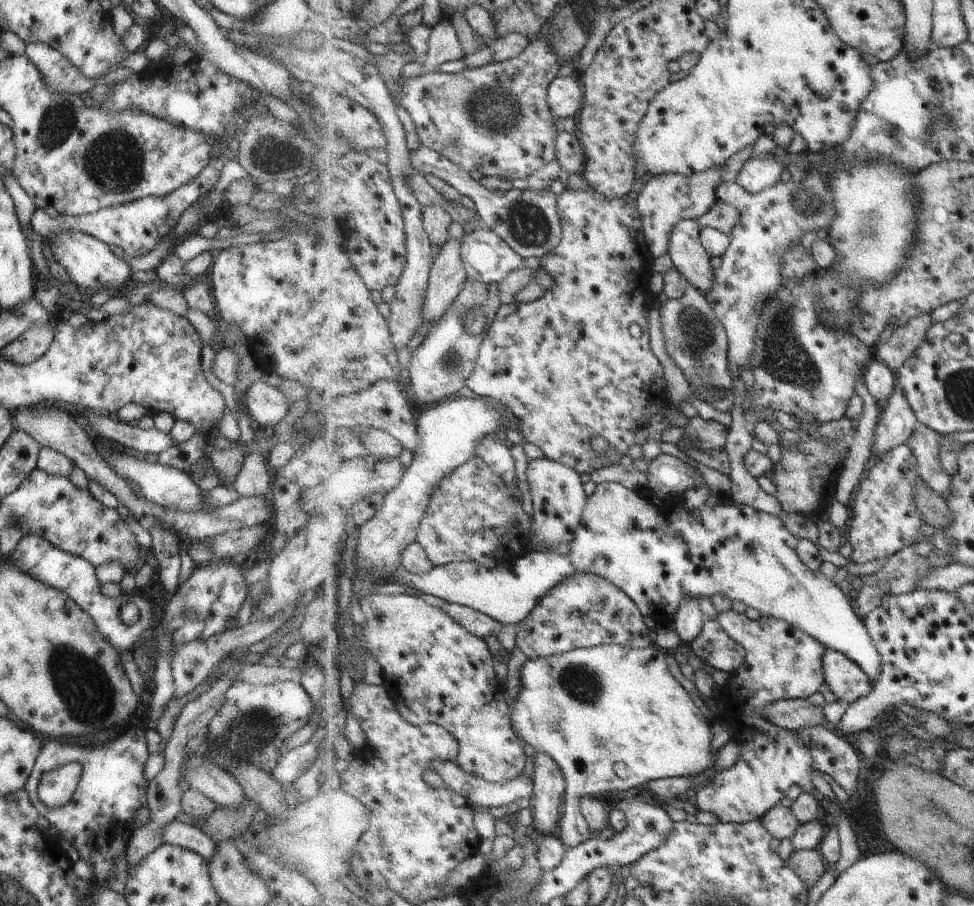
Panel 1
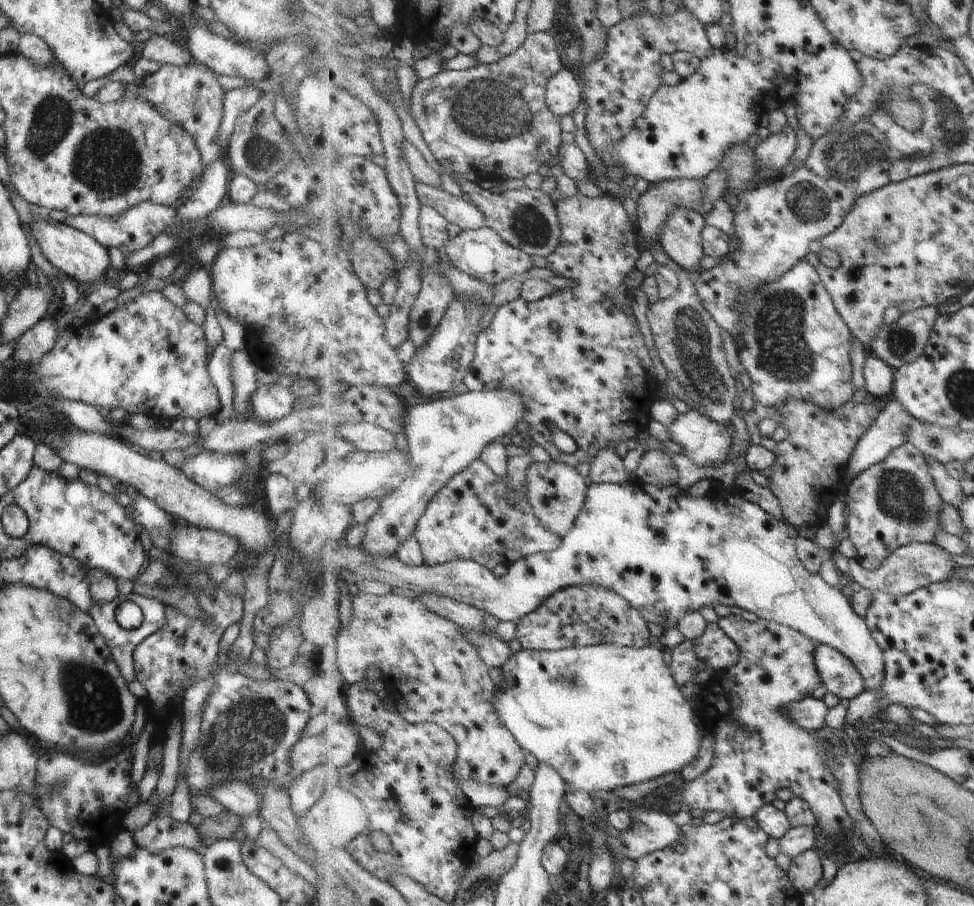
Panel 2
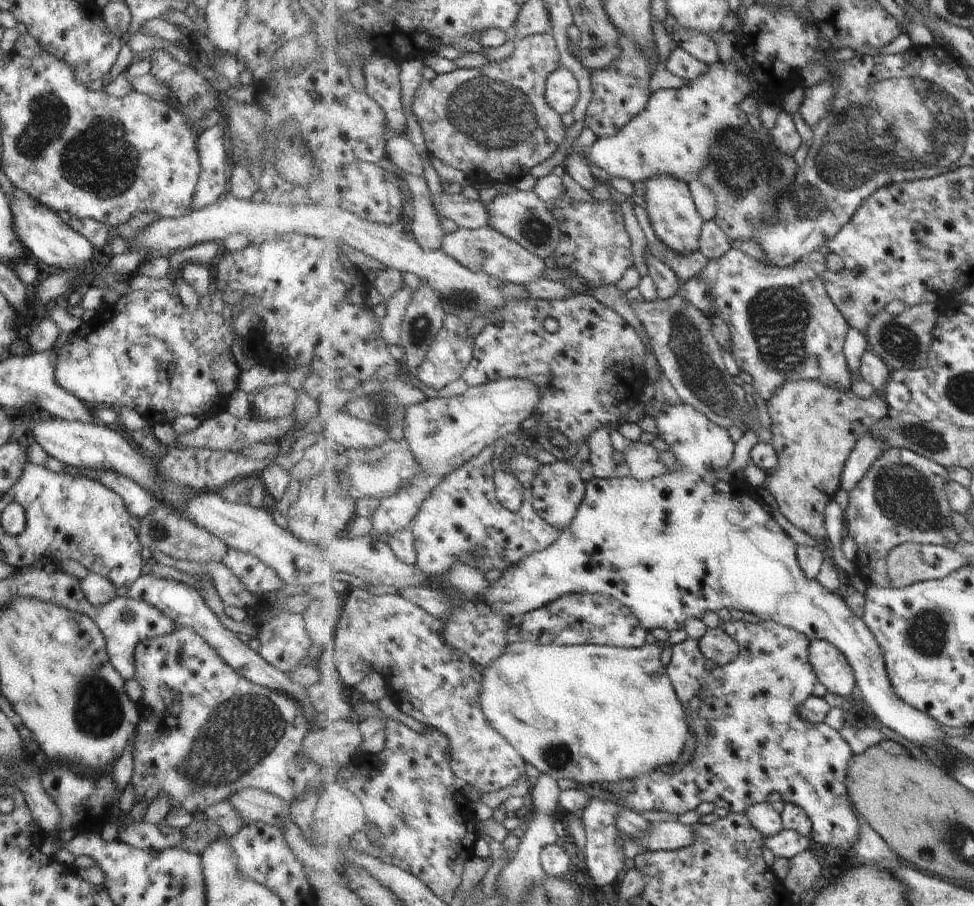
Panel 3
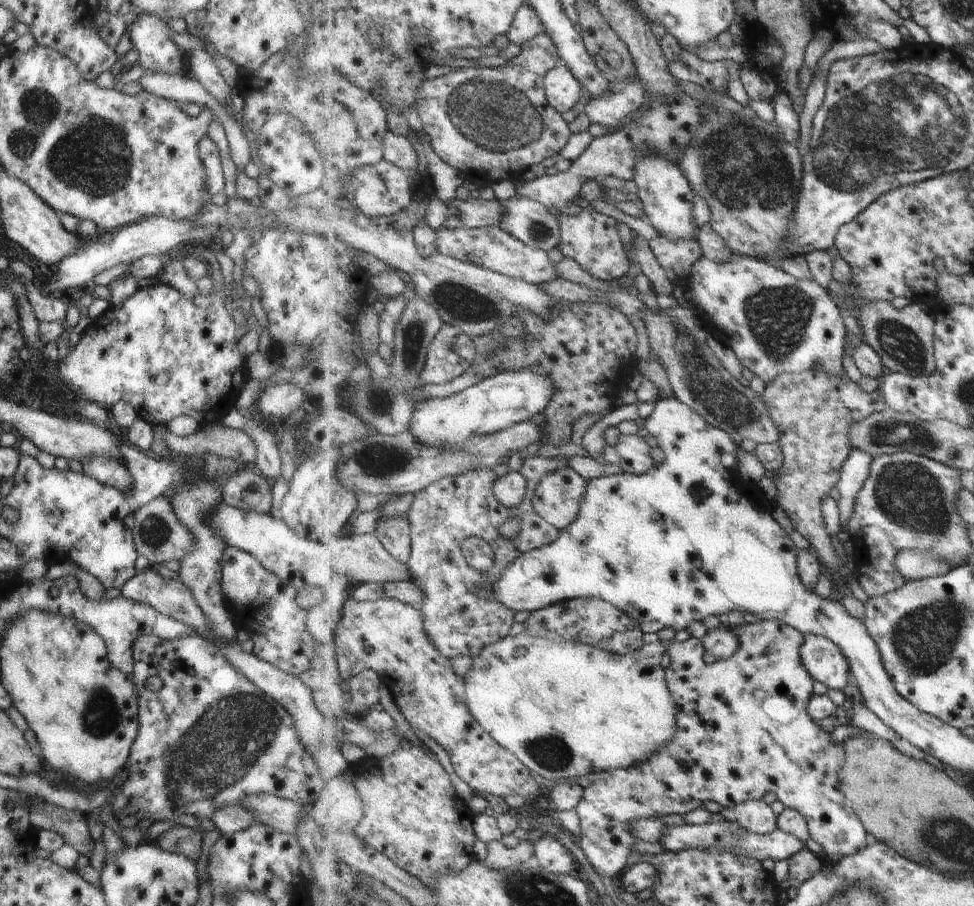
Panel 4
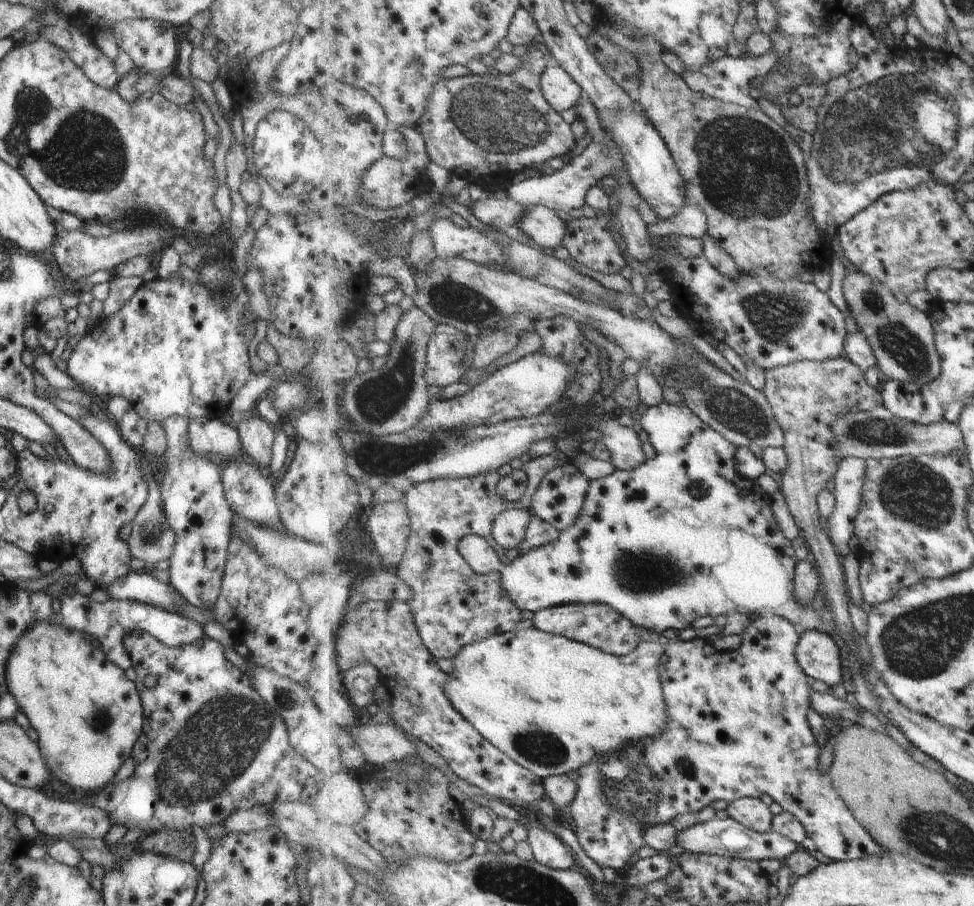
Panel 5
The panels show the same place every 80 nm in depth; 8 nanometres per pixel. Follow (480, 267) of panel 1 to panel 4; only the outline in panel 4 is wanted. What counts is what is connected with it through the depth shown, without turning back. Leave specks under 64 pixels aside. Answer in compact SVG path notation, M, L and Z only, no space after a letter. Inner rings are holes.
M440 226L435 232L437 232L438 251L445 256L465 260L476 266L483 266L494 272L535 285L546 285L561 278L557 273L557 264L549 260L545 250L536 250L527 246L501 227L451 228L449 226L446 228Z

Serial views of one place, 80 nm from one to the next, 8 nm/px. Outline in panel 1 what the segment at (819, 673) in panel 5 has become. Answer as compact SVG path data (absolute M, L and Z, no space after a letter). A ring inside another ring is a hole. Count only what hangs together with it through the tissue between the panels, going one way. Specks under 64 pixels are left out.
M827 648L823 670L828 687L847 706L873 692L874 686L871 686L867 674L841 652Z

